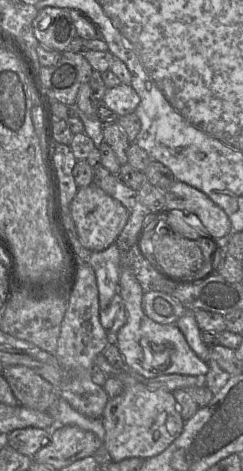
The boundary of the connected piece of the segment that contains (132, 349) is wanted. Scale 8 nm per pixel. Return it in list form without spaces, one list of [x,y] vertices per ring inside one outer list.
[[[121,268],[118,294],[125,305],[127,317],[125,324],[111,338],[111,342],[118,347],[127,367],[146,378],[170,374],[205,376],[209,373],[209,365],[189,347],[176,324],[159,324],[145,315],[142,309],[144,291],[131,268]]]

